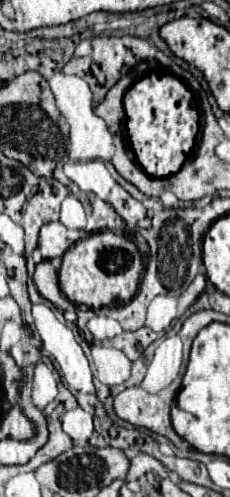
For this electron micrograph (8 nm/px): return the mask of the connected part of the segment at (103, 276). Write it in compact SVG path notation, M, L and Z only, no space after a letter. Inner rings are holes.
M101 230L75 242L75 246L67 250L59 270L59 286L73 304L87 306L91 310L119 306L127 304L135 296L143 270L143 256L133 240L111 230Z

